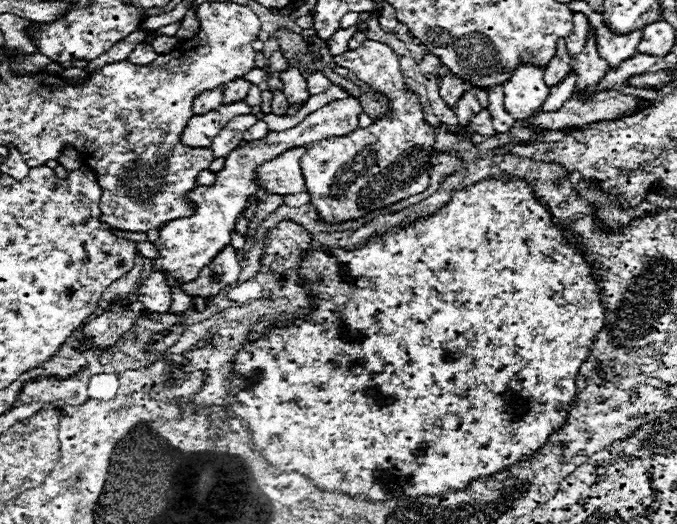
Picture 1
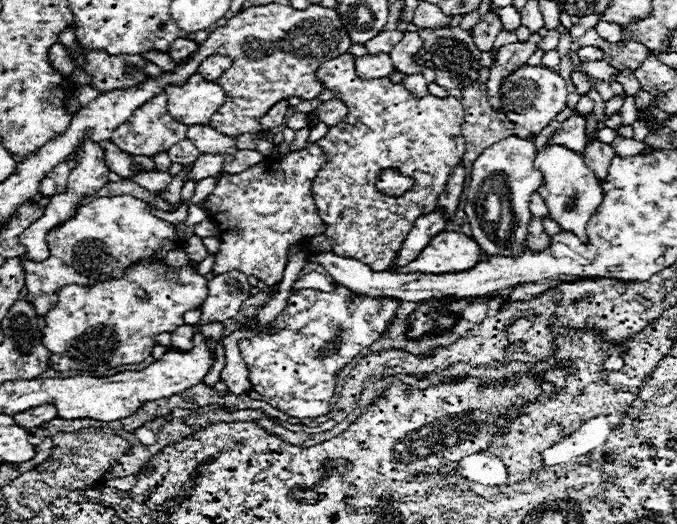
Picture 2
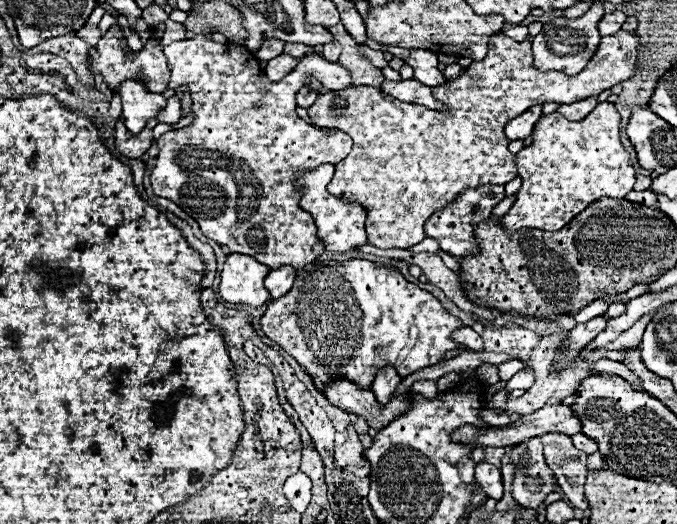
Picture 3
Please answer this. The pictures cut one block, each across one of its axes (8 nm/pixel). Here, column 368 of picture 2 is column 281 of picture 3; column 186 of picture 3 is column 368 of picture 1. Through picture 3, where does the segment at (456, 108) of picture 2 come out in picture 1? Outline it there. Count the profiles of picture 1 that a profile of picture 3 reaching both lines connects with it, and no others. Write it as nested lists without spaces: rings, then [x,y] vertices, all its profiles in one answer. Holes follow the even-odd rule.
[[[364,40],[360,48],[348,50],[334,58],[334,62],[342,68],[354,72],[362,82],[366,82],[374,92],[382,92],[388,98],[388,112],[382,118],[376,118],[368,128],[358,128],[348,136],[330,136],[318,142],[308,144],[306,154],[300,160],[302,176],[306,182],[306,192],[310,194],[310,204],[316,208],[318,216],[328,224],[342,224],[348,220],[358,220],[372,210],[388,208],[408,196],[416,196],[424,192],[430,184],[430,158],[434,154],[436,132],[424,120],[424,112],[420,106],[418,96],[406,92],[404,76],[400,72],[398,54],[378,42],[378,40]]]

